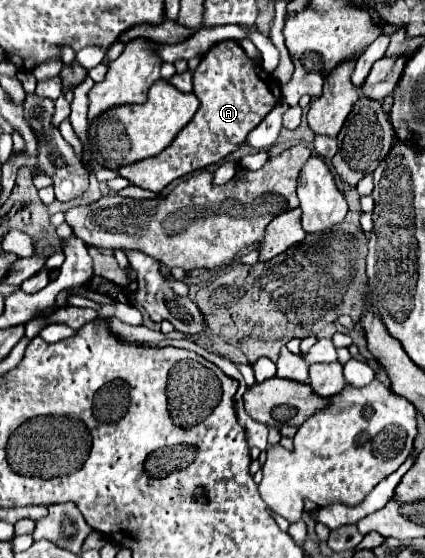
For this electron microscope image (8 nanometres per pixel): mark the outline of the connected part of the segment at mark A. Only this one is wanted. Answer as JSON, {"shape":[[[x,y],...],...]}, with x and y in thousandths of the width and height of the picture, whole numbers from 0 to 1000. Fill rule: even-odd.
{"shape":[[[527,72],[504,79],[456,125],[456,168],[471,179],[471,194],[409,247],[409,254],[362,283],[282,301],[282,315],[301,319],[329,337],[376,344],[419,315],[527,287],[536,276],[579,258],[584,240],[645,194],[649,179],[659,176],[659,154],[649,151],[649,161],[640,161],[621,143],[621,129],[607,125],[565,79],[555,72]]]}

